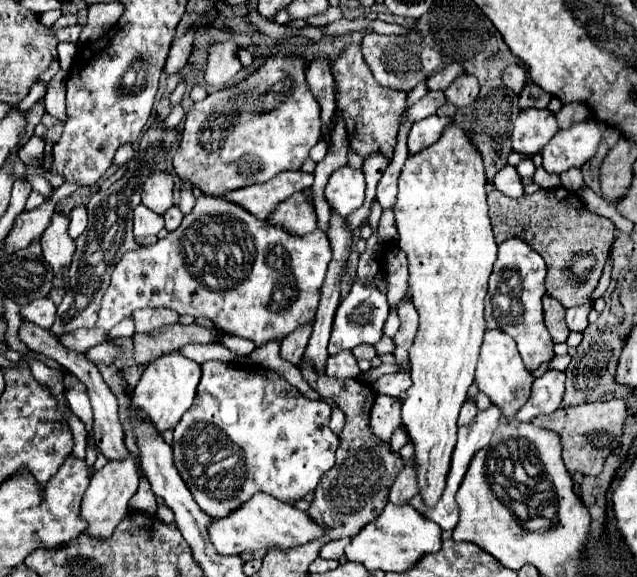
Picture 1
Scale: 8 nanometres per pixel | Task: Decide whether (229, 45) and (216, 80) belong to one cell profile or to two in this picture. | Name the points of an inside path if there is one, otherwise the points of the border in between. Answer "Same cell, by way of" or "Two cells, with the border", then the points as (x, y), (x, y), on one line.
Same cell, by way of (224, 63)

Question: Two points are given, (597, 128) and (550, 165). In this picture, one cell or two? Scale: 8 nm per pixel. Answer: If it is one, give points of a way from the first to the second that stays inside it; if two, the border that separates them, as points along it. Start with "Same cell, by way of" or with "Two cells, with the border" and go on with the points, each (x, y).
Same cell, by way of (566, 164)

